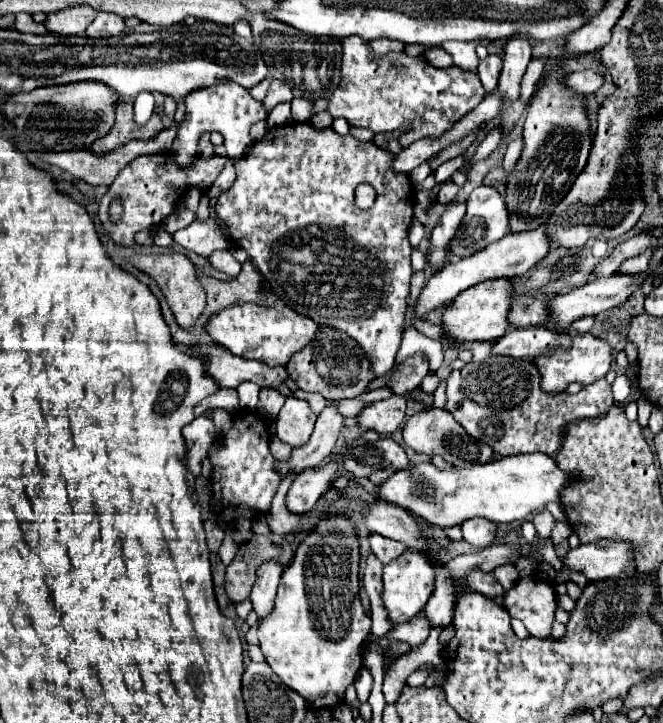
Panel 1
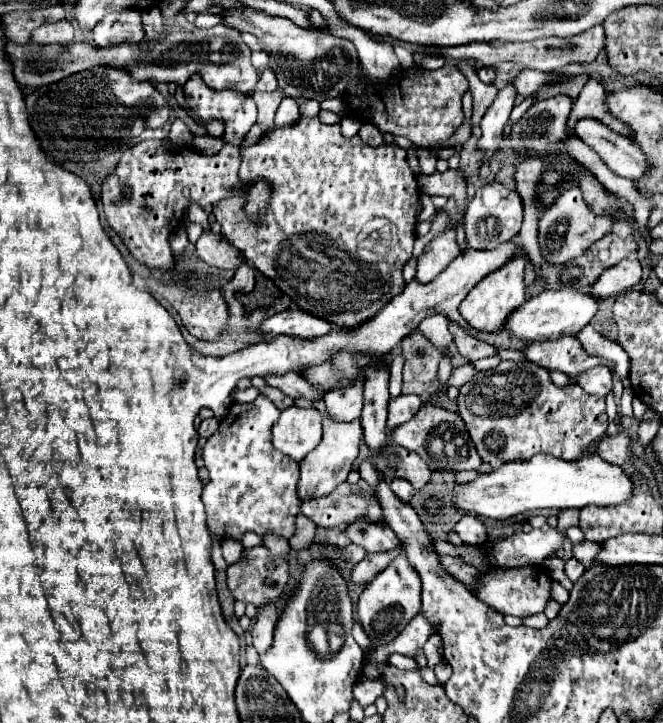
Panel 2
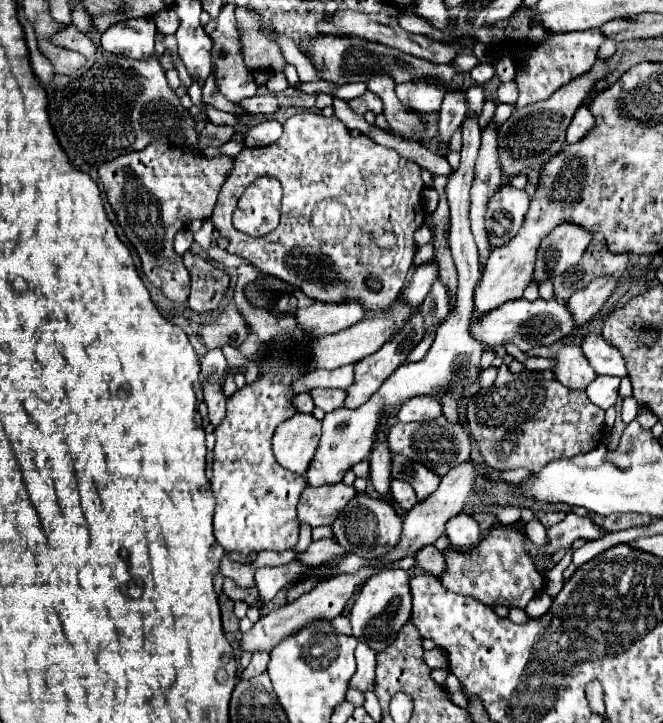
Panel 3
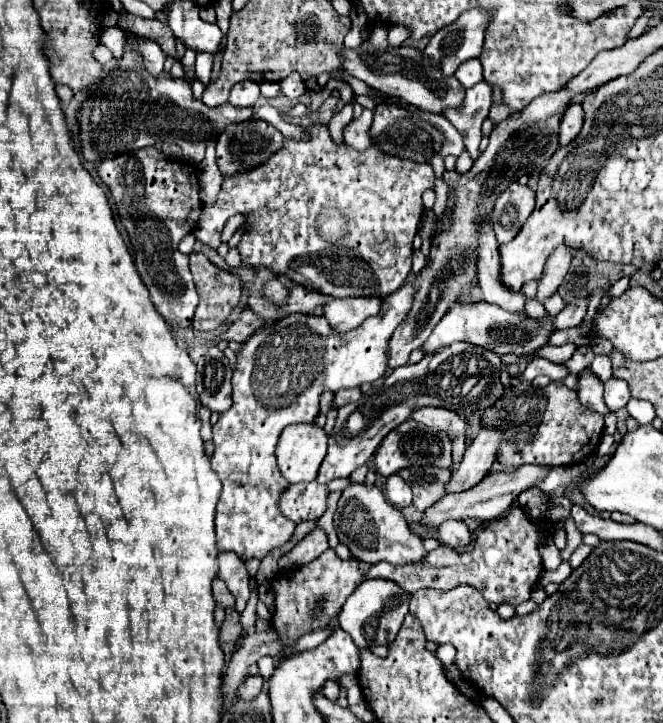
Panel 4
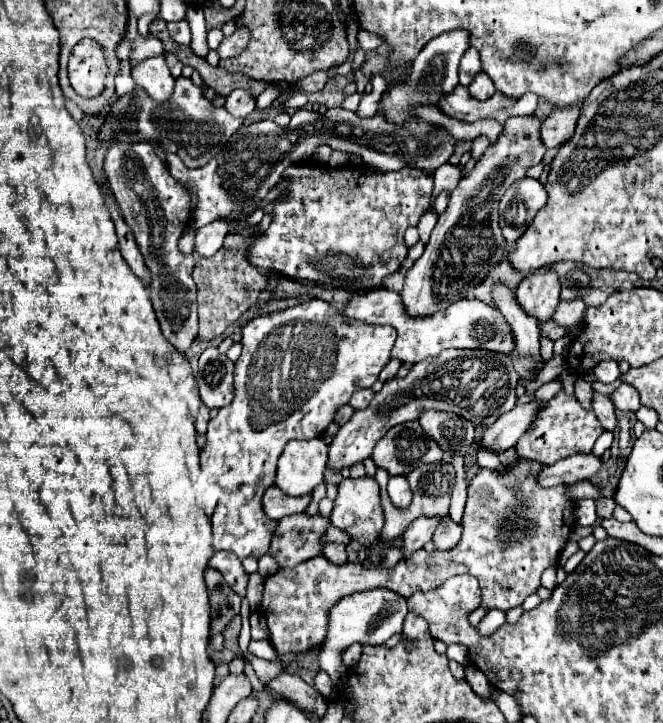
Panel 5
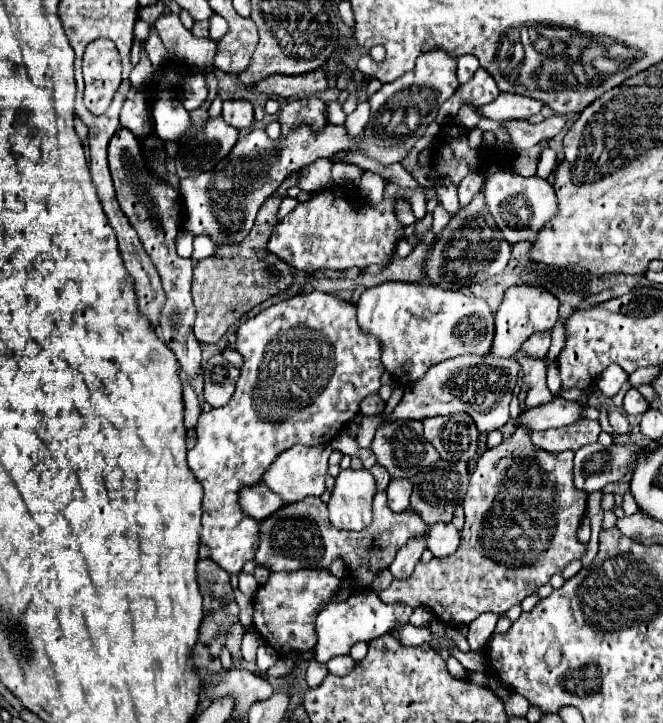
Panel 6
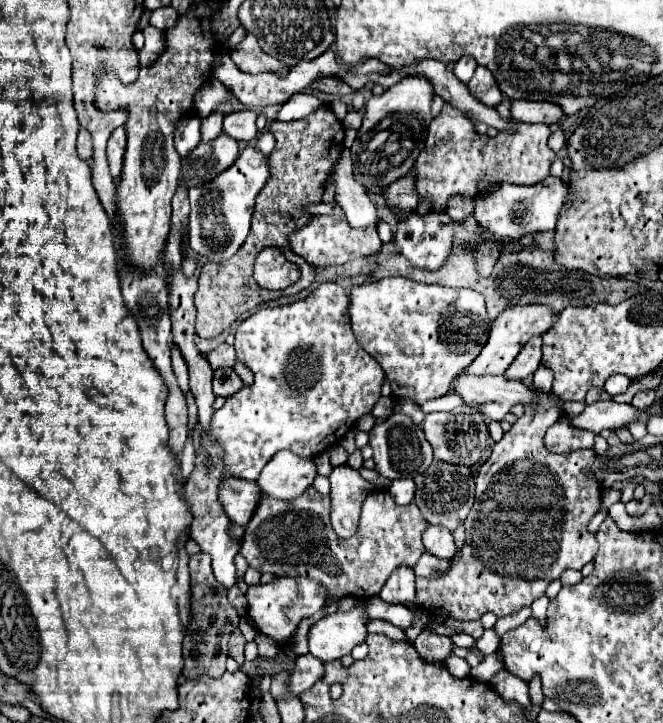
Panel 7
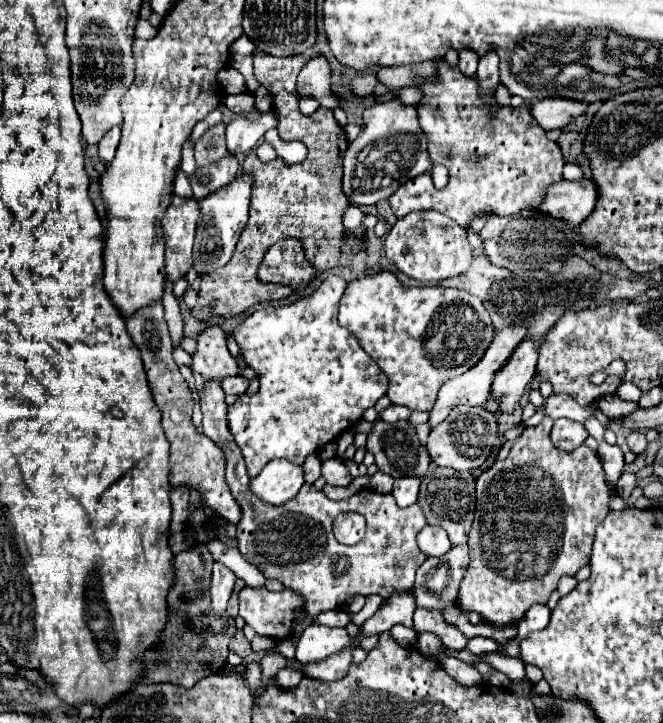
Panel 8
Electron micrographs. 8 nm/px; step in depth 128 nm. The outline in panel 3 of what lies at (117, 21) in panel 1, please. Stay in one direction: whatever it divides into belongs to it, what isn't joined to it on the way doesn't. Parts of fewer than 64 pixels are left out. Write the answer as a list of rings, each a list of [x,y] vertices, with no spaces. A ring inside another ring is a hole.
[[[152,16],[124,20],[100,34],[100,46],[106,52],[126,58],[150,58],[154,52],[156,26]]]

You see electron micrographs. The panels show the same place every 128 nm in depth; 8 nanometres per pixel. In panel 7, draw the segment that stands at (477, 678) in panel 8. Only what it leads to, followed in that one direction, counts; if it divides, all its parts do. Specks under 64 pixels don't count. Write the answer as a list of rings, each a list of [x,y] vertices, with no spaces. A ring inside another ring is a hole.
[[[458,656],[446,658],[446,668],[448,668],[448,672],[454,678],[466,678],[466,676],[470,676],[470,666],[468,666],[468,662],[464,658],[458,658]]]

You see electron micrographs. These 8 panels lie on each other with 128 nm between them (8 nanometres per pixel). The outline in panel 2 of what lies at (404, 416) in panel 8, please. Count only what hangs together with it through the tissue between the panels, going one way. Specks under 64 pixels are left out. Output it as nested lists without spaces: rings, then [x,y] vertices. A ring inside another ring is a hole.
[[[286,372],[286,374],[266,374],[266,384],[282,390],[290,398],[306,398],[306,400],[318,400],[324,396],[324,392],[318,392],[314,386],[310,386],[300,374]]]

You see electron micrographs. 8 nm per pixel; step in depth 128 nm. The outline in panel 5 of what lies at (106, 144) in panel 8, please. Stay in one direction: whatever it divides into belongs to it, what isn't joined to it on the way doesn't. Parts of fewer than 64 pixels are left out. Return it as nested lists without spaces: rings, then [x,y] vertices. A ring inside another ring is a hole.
[[[150,142],[110,144],[104,158],[104,176],[150,272],[148,290],[162,332],[174,348],[186,352],[198,334],[196,286],[192,282],[192,268],[196,258],[178,250],[178,238],[192,218],[190,192],[186,192],[186,188],[174,180],[166,168],[166,162],[156,154]]]

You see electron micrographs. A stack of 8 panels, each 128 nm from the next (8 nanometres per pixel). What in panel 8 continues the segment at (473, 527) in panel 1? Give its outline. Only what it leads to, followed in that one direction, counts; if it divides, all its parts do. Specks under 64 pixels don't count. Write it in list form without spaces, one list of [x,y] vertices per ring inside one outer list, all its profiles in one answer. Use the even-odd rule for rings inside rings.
[[[428,524],[418,534],[418,546],[426,556],[444,556],[452,548],[452,542],[442,528]]]

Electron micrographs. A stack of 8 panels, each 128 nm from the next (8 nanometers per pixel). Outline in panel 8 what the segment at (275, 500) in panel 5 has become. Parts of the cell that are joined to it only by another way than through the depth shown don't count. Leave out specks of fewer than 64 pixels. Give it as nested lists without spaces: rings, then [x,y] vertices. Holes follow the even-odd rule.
[[[154,302],[154,304],[148,304],[146,308],[140,308],[138,312],[134,312],[134,316],[126,318],[126,326],[128,326],[132,340],[136,342],[136,346],[142,352],[150,390],[152,390],[154,400],[162,412],[162,428],[170,442],[170,484],[172,484],[172,488],[178,484],[194,486],[204,496],[204,502],[216,514],[220,514],[222,518],[226,518],[232,524],[238,524],[240,508],[224,480],[222,450],[212,440],[208,440],[204,434],[196,434],[196,426],[190,420],[192,408],[194,408],[192,392],[186,386],[186,382],[178,370],[178,364],[172,358],[172,344],[170,344],[168,326],[164,320],[162,302]]]

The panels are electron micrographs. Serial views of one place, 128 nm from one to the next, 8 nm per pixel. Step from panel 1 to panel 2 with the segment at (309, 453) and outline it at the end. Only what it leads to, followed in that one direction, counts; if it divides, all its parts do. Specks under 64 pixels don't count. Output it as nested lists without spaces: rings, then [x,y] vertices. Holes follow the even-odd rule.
[[[364,368],[358,374],[358,380],[352,382],[352,386],[342,388],[342,390],[334,390],[334,392],[326,392],[324,396],[324,404],[326,404],[326,414],[332,420],[342,420],[342,422],[350,422],[360,418],[362,412],[362,388],[364,388]]]

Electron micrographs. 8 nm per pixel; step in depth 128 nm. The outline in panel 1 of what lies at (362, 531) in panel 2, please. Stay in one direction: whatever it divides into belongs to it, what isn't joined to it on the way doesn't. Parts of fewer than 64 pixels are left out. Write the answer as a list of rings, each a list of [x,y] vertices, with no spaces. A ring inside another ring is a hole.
[[[378,534],[370,536],[370,546],[372,546],[372,552],[378,556],[378,560],[382,564],[392,562],[394,558],[398,558],[406,550],[404,544],[390,540],[390,538],[384,538],[384,536],[378,536]]]

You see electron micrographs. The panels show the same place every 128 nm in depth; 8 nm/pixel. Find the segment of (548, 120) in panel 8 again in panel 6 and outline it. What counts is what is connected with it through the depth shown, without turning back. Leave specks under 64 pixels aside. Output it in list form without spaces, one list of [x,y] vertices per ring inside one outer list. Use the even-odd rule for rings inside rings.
[[[500,92],[500,96],[478,108],[478,114],[484,118],[492,118],[496,122],[506,122],[506,120],[524,120],[532,114],[538,114],[542,110],[542,102],[528,98],[528,96],[518,96],[514,92]]]

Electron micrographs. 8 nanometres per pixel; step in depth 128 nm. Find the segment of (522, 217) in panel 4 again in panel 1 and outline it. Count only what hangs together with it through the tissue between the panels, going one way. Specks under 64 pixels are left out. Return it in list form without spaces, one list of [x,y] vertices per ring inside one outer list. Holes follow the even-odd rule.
[[[490,186],[476,188],[470,194],[470,198],[468,198],[466,216],[464,216],[458,232],[454,234],[454,240],[450,242],[450,254],[458,256],[458,258],[466,258],[466,256],[472,256],[474,252],[486,248],[494,240],[504,238],[506,234],[510,234],[508,220],[510,220],[510,216],[508,216],[506,204],[502,200],[502,194],[498,194],[498,190],[496,188],[490,188]]]

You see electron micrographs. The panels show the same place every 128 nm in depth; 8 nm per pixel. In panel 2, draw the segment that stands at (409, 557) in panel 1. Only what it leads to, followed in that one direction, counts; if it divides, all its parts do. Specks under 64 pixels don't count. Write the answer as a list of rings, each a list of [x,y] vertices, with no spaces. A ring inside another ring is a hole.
[[[398,556],[390,568],[384,568],[370,584],[366,584],[364,592],[360,594],[358,600],[358,618],[368,634],[368,638],[374,644],[386,644],[394,640],[402,628],[420,612],[422,606],[422,584],[418,580],[418,572],[414,572],[414,566],[406,560],[406,556]]]

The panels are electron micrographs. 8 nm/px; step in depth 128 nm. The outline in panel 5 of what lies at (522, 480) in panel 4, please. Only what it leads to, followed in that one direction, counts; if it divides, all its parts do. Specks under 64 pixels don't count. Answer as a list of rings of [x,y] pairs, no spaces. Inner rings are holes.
[[[576,454],[566,460],[558,460],[550,466],[544,466],[536,480],[542,488],[552,488],[558,484],[574,484],[584,478],[594,478],[602,468],[602,458],[596,458],[594,454]],[[420,516],[410,524],[410,528],[404,532],[404,552],[406,556],[420,550],[428,540],[432,540],[432,534],[442,518],[438,516]]]

